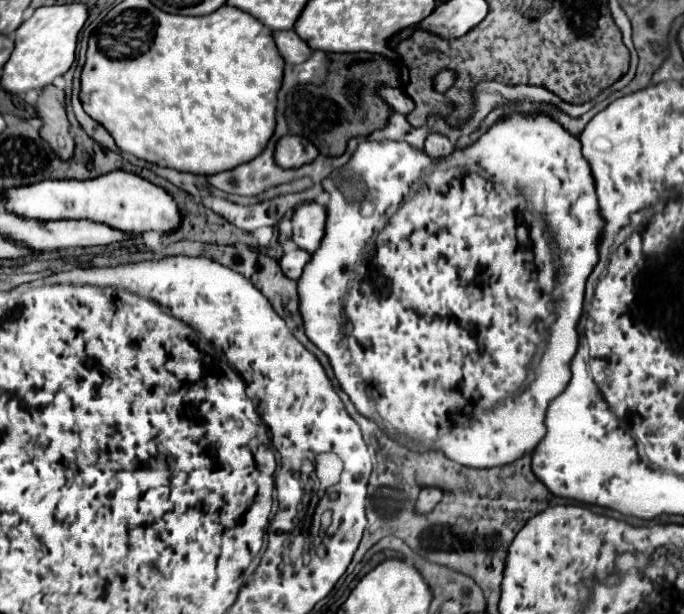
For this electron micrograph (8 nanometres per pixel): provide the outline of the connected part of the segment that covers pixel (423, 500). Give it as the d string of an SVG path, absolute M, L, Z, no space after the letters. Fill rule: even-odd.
M427 486L421 490L419 500L417 500L417 510L419 512L429 512L443 496L443 488L441 486Z

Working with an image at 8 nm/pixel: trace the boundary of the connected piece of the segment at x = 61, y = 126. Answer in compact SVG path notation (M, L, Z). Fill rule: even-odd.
M45 86L35 106L39 116L43 118L43 128L41 128L43 140L47 140L63 160L71 158L75 152L75 140L69 132L65 92L59 90L57 86Z

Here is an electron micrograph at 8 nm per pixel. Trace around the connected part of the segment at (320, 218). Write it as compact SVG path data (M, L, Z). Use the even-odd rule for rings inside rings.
M303 204L293 214L293 242L307 252L315 252L323 240L323 226L327 220L325 206Z

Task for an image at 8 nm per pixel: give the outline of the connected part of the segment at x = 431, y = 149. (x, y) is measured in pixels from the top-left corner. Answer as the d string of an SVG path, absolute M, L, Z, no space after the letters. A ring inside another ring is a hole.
M431 134L427 140L425 140L425 150L431 158L445 158L449 156L455 148L451 146L451 142L441 136L441 134Z

